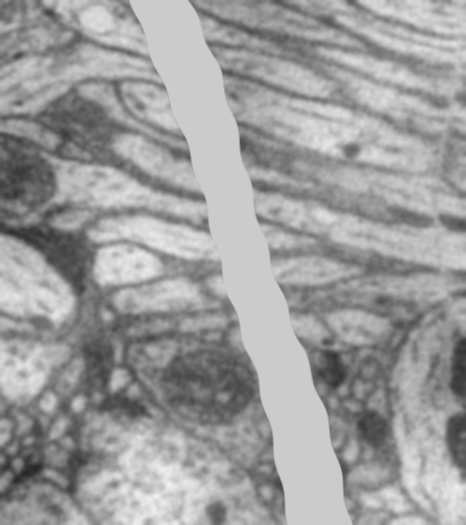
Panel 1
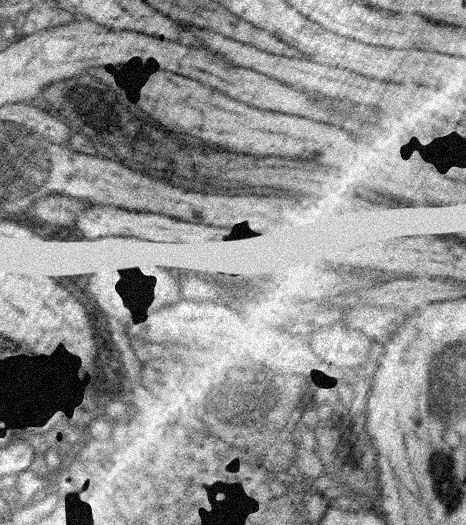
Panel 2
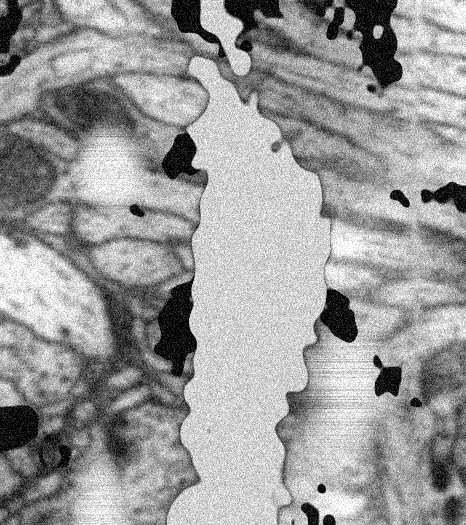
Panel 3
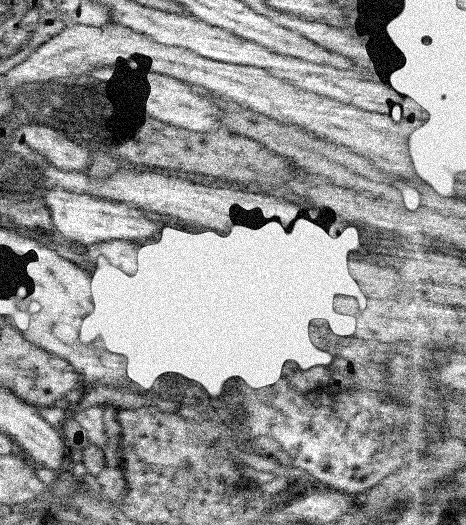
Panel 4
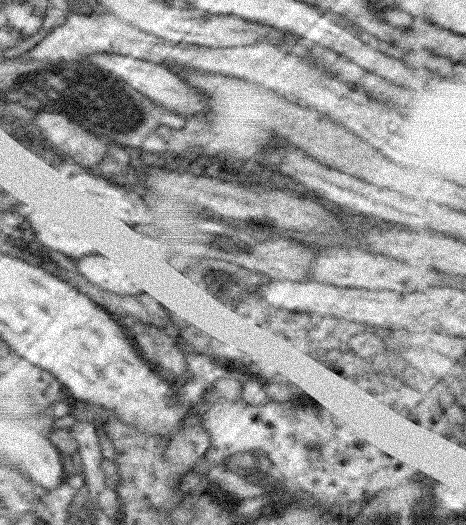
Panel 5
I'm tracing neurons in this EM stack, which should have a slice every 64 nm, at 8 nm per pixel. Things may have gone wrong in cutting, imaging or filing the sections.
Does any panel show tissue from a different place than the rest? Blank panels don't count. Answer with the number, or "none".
none

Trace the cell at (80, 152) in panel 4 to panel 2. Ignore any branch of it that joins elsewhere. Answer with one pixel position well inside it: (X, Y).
(28, 116)

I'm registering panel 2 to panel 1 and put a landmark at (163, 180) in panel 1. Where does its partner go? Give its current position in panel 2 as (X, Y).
(173, 179)

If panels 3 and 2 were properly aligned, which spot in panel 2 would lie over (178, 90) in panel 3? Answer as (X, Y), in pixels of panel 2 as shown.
(170, 87)

